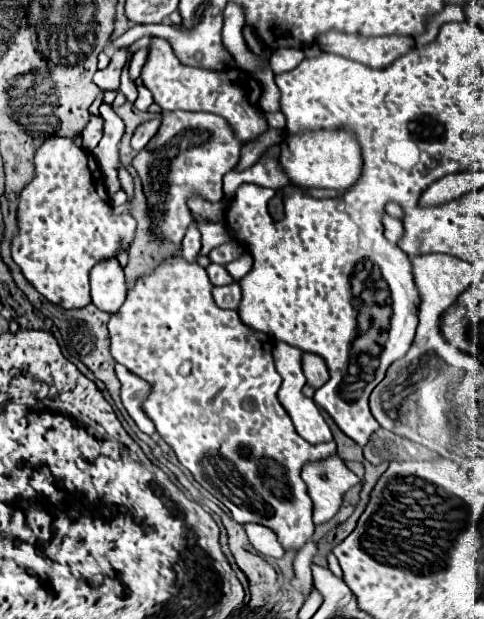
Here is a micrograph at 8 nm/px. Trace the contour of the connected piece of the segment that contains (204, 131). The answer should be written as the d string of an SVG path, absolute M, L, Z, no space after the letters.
M184 110L164 112L158 134L132 160L146 194L150 232L156 238L168 240L180 248L188 226L196 222L192 210L188 208L188 198L200 196L208 202L220 202L222 176L236 166L240 148L242 144L236 136L232 136L226 120L216 114Z

